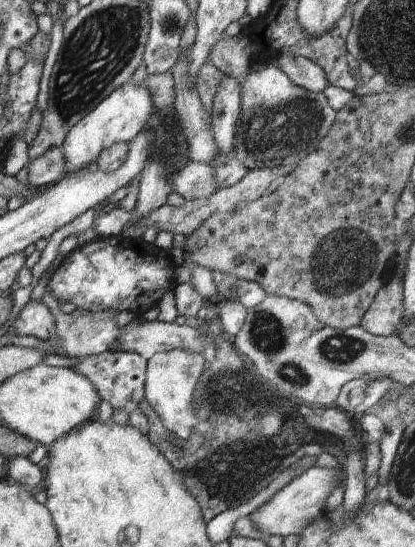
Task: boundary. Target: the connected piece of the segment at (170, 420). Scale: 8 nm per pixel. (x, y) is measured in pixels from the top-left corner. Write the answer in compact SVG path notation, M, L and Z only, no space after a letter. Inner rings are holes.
M189 348L155 352L147 361L144 387L149 408L160 416L169 432L183 440L198 435L210 439L214 433L214 427L208 421L197 418L193 412L193 396L199 377L203 375L204 363L204 357Z

